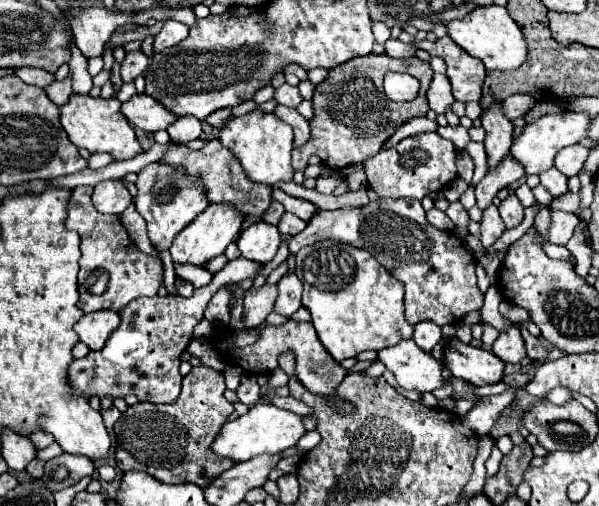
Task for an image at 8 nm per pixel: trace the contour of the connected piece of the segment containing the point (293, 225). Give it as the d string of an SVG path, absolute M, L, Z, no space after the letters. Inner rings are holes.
M284 214L282 216L282 220L280 220L280 224L278 224L278 230L286 236L286 234L290 234L290 236L294 236L294 234L298 234L298 232L302 232L304 228L308 226L308 222L304 222L304 220L300 220L298 216L294 216L294 214Z

